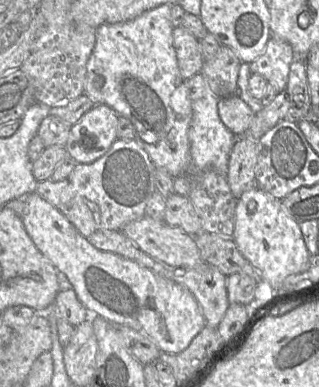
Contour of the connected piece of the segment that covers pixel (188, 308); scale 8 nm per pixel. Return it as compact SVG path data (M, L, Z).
M36 192L24 197L24 215L21 216L26 232L38 250L63 272L86 309L114 325L126 325L151 338L162 352L180 353L206 325L201 307L193 294L183 285L161 277L137 262L112 252L95 248L74 225L52 204Z

